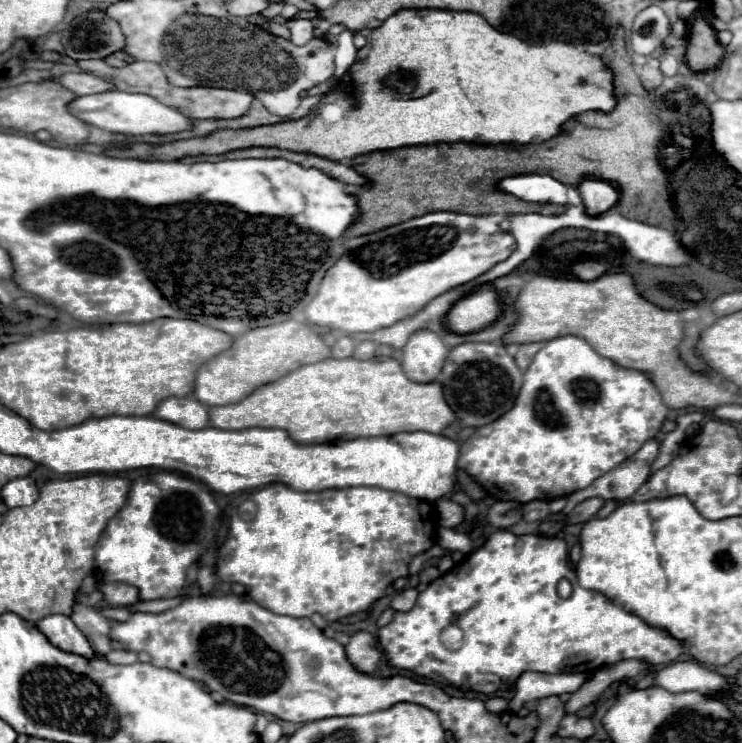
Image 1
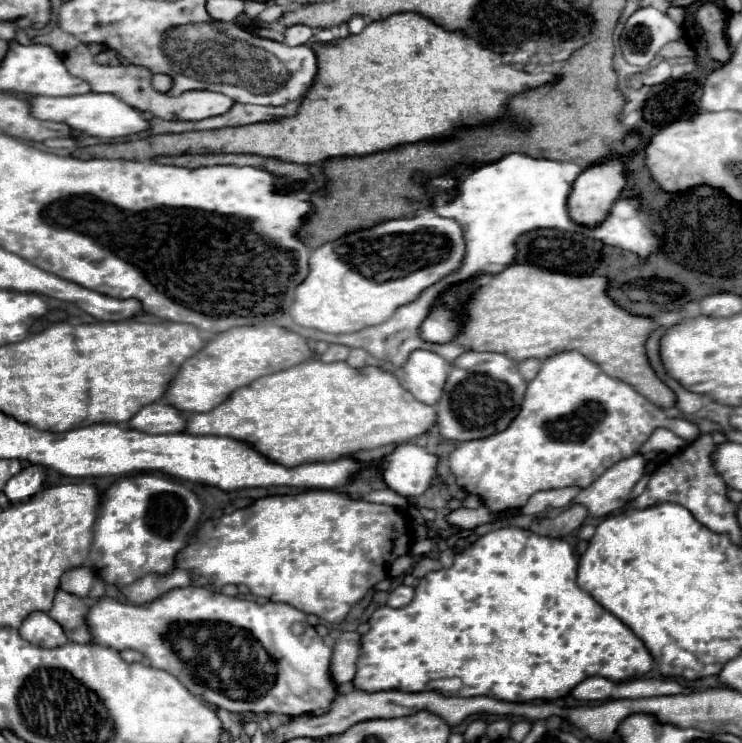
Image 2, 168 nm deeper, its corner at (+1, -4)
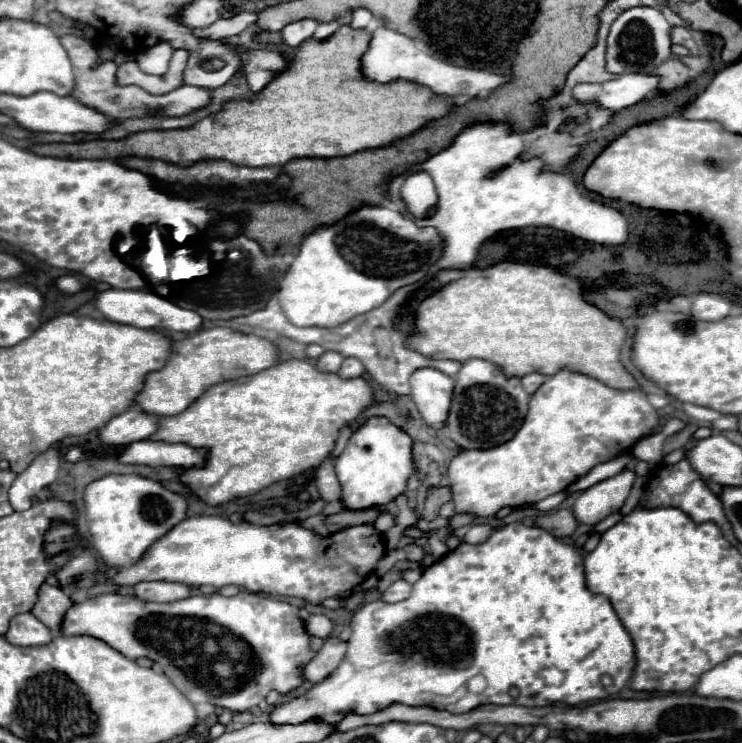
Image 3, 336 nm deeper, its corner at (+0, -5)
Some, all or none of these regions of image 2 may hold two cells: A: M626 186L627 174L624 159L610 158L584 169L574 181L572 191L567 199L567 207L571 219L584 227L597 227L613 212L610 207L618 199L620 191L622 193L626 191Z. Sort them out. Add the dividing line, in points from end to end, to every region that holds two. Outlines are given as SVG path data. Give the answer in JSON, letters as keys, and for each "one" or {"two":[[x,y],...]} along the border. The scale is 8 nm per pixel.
{"A":"one"}

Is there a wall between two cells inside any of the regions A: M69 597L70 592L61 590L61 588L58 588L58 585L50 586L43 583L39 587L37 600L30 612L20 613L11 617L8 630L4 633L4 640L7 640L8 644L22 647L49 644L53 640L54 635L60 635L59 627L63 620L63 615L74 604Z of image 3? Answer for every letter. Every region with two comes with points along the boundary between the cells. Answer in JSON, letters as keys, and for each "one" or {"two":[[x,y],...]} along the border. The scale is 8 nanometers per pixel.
{"A":{"two":[[30,610],[42,623],[53,635]]}}

